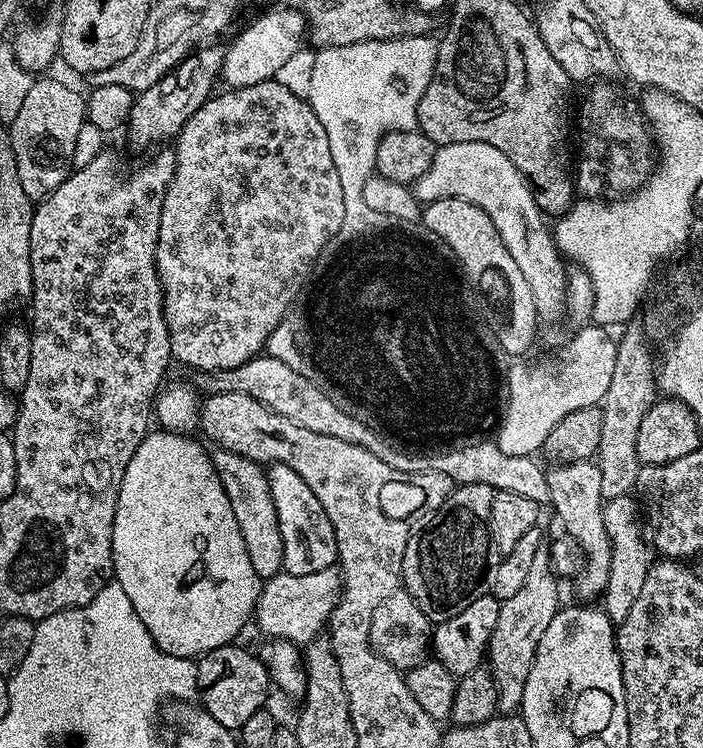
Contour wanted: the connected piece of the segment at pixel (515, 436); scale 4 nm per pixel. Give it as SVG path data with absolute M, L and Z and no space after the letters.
M586 324L555 354L536 362L516 364L506 376L506 401L495 442L512 456L532 456L547 445L554 426L574 410L597 407L605 398L617 362L617 341L603 325Z

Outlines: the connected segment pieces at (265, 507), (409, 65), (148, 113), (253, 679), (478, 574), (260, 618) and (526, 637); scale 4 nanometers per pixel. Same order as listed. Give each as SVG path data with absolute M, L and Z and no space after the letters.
M216 450L211 453L211 458L218 470L222 490L226 490L230 506L234 506L234 518L238 518L238 530L242 530L246 554L250 554L250 566L254 566L255 571L259 568L283 569L282 534L278 530L278 514L274 510L267 471L257 461L248 460L237 452Z
M431 35L401 36L398 40L367 40L350 46L321 48L314 58L314 71L310 73L310 94L308 105L318 114L318 122L326 129L330 138L330 150L326 153L331 167L338 170L338 182L342 182L342 198L346 202L347 220L366 222L380 215L366 206L362 189L376 172L375 155L378 154L379 140L388 132L414 131L418 128L418 102L430 86L430 78L436 65L437 41Z
M220 42L205 44L191 52L181 64L171 68L150 90L139 93L133 99L132 109L128 115L126 133L137 144L144 148L147 144L163 145L179 136L182 126L213 95L212 83L221 79L225 45Z
M233 642L226 646L218 646L205 652L196 660L196 690L199 707L214 718L222 726L239 730L250 714L261 711L265 707L264 699L268 696L270 677L268 667L259 655L239 648L239 643Z
M461 484L453 487L446 502L442 502L442 506L434 509L423 523L413 528L406 542L406 554L402 562L402 588L414 598L414 602L418 602L418 606L433 625L454 618L454 614L466 610L466 606L470 606L474 598L485 595L486 581L490 576L490 561L494 556L488 529L493 491L490 485Z
M335 567L323 568L314 574L302 574L301 576L282 570L277 576L267 577L263 581L260 597L256 603L254 624L257 624L273 641L286 640L289 644L306 645L327 629L328 619L332 617L334 606L340 601L341 591L342 576Z
M541 546L534 553L534 562L530 565L530 571L524 583L518 591L510 598L500 601L498 610L498 623L494 626L494 634L488 643L486 653L486 667L494 678L494 690L498 690L497 709L504 714L512 714L517 711L522 702L522 694L526 690L526 678L530 678L530 666L534 666L534 654L538 650L538 642L550 626L550 618L560 611L562 601L560 601L560 584L556 572L552 569L551 554L547 547Z

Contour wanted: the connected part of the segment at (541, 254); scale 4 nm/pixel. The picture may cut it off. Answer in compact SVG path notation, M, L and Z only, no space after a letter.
M454 142L437 147L433 162L414 183L416 199L421 202L434 200L465 200L490 214L506 250L510 250L518 270L526 277L530 294L534 294L537 317L560 320L570 308L568 290L569 273L564 273L565 257L556 244L556 237L545 213L536 205L536 194L531 184L502 154L486 142Z

